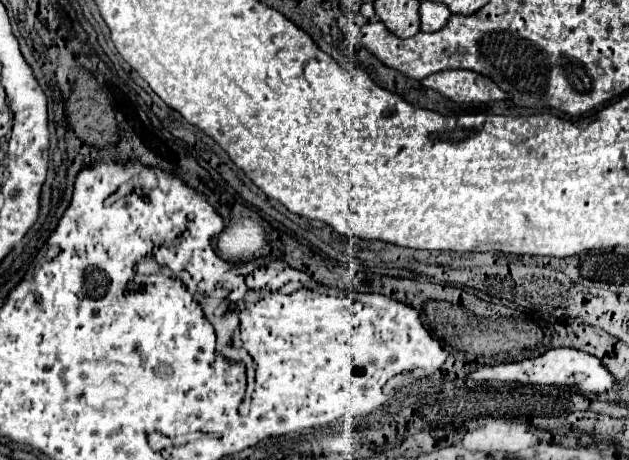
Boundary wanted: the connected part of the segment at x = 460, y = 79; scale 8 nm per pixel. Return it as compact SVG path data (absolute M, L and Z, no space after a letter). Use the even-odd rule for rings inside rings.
M438 71L420 81L424 87L438 91L454 103L492 103L504 101L508 95L488 77L474 71Z

